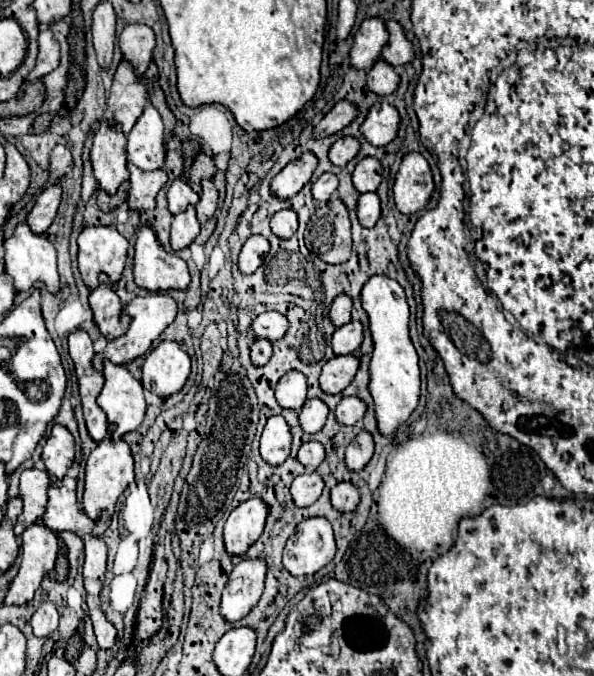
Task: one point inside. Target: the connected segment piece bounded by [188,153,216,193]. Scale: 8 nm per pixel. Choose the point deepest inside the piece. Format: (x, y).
(203, 166)

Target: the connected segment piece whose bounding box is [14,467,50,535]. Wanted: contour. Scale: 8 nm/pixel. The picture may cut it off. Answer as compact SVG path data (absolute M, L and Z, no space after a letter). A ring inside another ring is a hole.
M34 467L22 471L22 475L20 475L20 499L24 503L24 511L16 519L16 525L14 525L16 535L20 535L24 531L22 523L24 523L24 527L28 527L44 515L46 501L48 501L48 497L46 497L48 487L50 487L50 479L48 479L46 471L40 471Z

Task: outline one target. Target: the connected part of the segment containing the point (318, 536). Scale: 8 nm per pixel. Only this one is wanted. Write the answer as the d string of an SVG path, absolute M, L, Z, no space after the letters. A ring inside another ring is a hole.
M310 517L306 521L302 521L296 527L294 537L288 541L284 555L282 555L282 565L284 569L294 575L294 577L304 577L304 575L314 575L316 571L320 571L322 567L326 567L336 553L336 543L334 543L334 533L332 533L332 525L324 519L324 517Z

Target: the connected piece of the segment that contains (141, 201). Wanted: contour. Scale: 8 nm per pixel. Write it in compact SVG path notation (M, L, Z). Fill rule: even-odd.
M128 163L130 171L130 191L128 191L128 205L136 211L148 211L156 207L156 195L168 181L162 169L156 171L142 171Z

